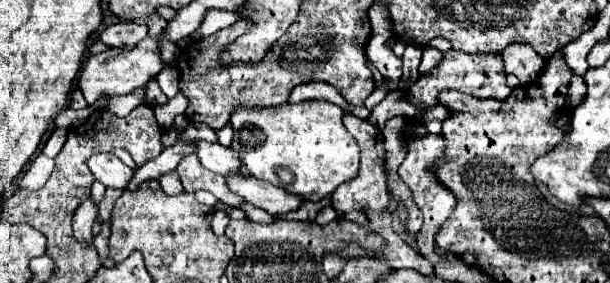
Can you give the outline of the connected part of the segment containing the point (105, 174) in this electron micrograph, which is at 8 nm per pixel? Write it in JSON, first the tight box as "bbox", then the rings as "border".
{"bbox":[88,152,136,188],"border":[[[112,152],[106,154],[94,154],[88,158],[88,168],[94,174],[96,180],[100,180],[104,186],[112,188],[126,188],[126,182],[130,182],[130,174],[134,174],[136,168],[128,168],[124,162],[120,162]]]}

